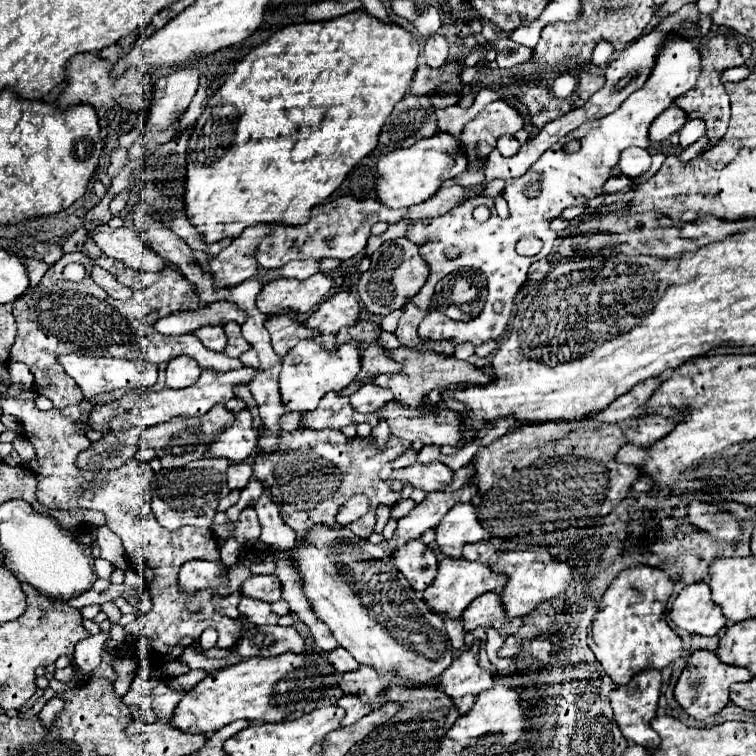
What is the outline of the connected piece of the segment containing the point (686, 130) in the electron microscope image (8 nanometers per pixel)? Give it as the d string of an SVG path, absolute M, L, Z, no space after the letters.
M693 118L693 120L689 120L685 126L683 126L683 130L681 130L681 134L679 134L679 138L681 138L681 146L683 148L687 148L689 144L693 144L701 134L705 132L705 120L703 118Z

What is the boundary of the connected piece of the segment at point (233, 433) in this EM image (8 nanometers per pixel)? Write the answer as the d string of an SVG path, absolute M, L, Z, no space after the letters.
M248 409L238 412L235 424L211 444L213 458L229 458L231 462L243 462L247 456L255 452L257 446L257 430L253 428L252 415Z

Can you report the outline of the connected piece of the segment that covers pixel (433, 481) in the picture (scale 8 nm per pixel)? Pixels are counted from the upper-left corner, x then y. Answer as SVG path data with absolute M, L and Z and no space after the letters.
M433 460L429 464L415 462L415 464L407 466L407 468L395 470L387 478L387 482L391 484L393 480L399 480L401 484L411 482L415 488L423 488L425 492L445 490L453 482L453 470L449 466L445 466L443 462L439 462L439 460Z

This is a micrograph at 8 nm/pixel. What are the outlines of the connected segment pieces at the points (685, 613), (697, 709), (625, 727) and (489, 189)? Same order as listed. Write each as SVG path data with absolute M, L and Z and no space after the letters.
M705 582L681 590L673 602L671 620L683 630L703 636L715 636L727 622L719 604L713 604L711 588Z
M697 650L689 656L689 662L675 684L675 700L695 720L707 720L709 716L721 712L729 704L729 686L733 682L747 682L747 680L751 680L751 672L747 672L747 668L723 664L713 652Z
M647 670L647 672L639 672L639 676L633 676L629 680L629 684L619 686L617 690L613 690L609 694L611 708L613 708L615 720L619 724L619 730L629 742L635 742L635 744L645 746L645 748L655 748L661 744L657 732L649 726L649 722L653 720L655 710L657 710L659 688L661 688L661 672L659 670Z
M489 180L489 182L485 184L485 188L483 188L483 194L481 194L481 196L485 196L485 198L491 198L491 200L495 200L497 196L501 196L501 194L503 194L503 188L505 188L504 180Z

